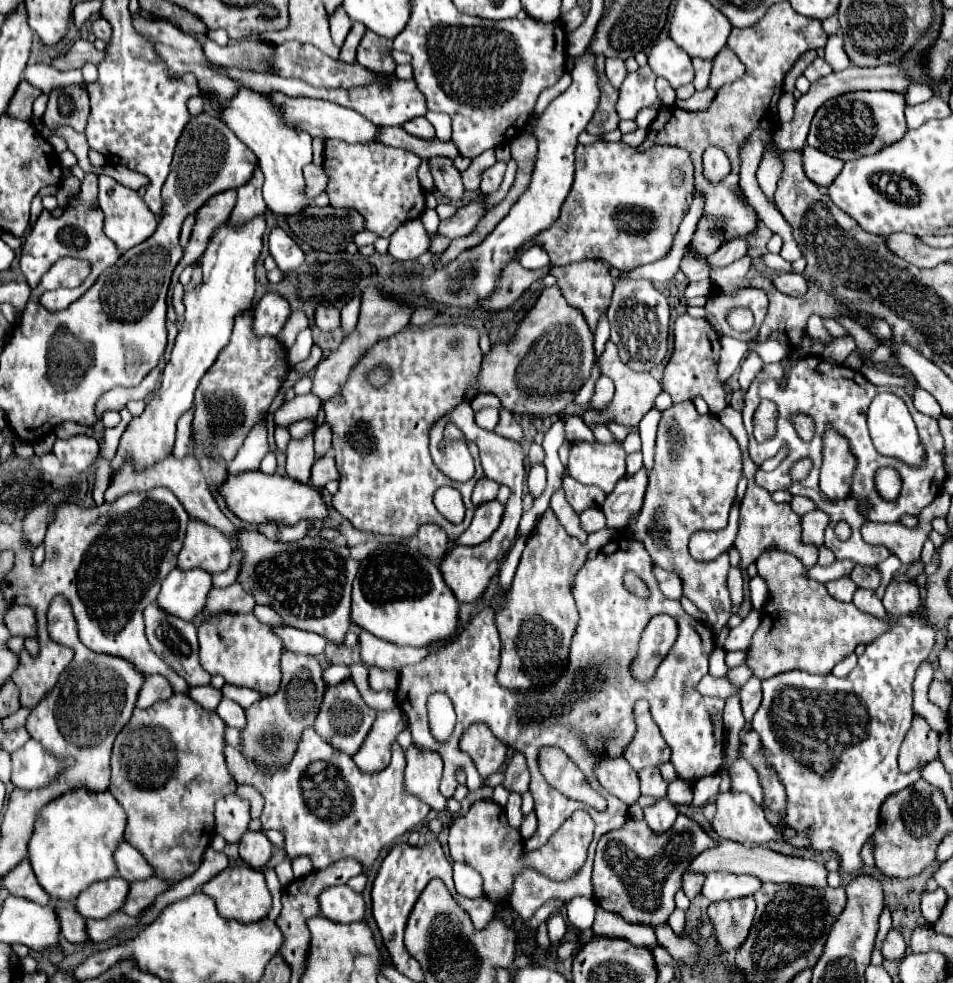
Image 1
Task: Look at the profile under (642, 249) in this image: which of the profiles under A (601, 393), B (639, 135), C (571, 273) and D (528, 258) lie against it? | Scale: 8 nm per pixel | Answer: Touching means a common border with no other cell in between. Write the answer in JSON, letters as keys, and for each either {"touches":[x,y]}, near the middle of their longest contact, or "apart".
{"A":"apart","B":{"touches":[628,144]},"C":{"touches":[581,261]},"D":{"touches":[543,248]}}

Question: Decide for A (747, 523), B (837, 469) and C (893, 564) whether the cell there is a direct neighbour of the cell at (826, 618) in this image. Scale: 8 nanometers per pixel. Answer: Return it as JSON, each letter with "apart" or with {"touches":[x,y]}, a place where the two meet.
{"A":{"touches":[783,550]},"B":"apart","C":{"touches":[887,587]}}

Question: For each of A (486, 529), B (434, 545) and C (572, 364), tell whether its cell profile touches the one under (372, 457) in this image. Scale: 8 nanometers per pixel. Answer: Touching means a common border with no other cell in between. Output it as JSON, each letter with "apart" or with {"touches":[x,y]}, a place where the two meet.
{"A":{"touches":[467,527]},"B":{"touches":[435,524]},"C":{"touches":[479,371]}}

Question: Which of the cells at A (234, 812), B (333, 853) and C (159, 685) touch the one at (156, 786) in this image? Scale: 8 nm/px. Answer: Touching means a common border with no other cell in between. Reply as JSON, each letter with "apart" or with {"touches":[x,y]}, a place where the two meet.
{"A":{"touches":[214,809]},"B":{"touches":[228,767]},"C":{"touches":[153,703]}}

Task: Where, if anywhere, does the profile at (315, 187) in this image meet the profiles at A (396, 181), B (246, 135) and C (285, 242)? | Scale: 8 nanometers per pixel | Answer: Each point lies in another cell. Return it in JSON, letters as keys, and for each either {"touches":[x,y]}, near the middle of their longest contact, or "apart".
{"A":{"touches":[327,176]},"B":{"touches":[305,182]},"C":"apart"}

